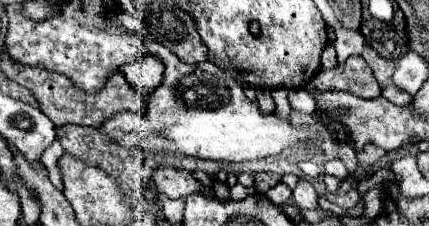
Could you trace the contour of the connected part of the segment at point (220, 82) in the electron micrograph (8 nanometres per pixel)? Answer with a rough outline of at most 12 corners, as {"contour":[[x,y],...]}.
{"contour":[[152,39],[146,115],[100,131],[126,149],[234,163],[314,139],[260,113],[214,63]]}

